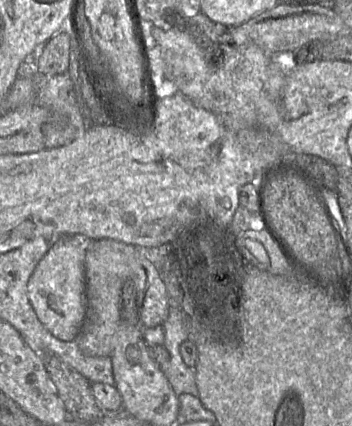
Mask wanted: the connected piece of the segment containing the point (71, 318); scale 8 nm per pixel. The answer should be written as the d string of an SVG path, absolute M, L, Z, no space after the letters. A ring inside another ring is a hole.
M61 236L37 264L31 275L27 294L41 324L57 339L74 341L82 330L87 313L85 255L83 248L71 236Z

